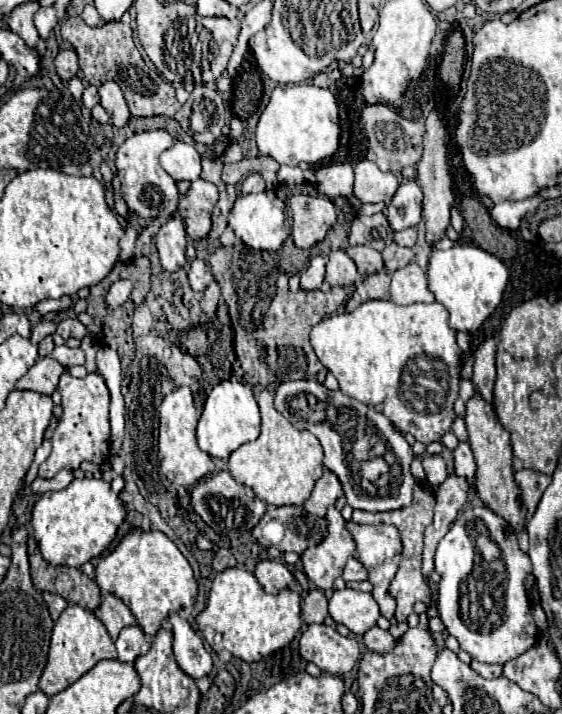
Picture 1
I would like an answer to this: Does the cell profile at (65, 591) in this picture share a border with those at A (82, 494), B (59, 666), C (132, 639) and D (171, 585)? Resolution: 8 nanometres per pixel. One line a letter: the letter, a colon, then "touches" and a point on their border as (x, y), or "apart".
A: touches (45, 559)
B: touches (82, 606)
C: apart
D: touches (98, 585)

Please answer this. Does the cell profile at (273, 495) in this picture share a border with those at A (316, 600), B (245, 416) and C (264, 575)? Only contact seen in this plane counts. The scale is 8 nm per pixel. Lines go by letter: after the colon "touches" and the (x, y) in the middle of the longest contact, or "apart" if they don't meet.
A: apart
B: touches (259, 432)
C: apart

